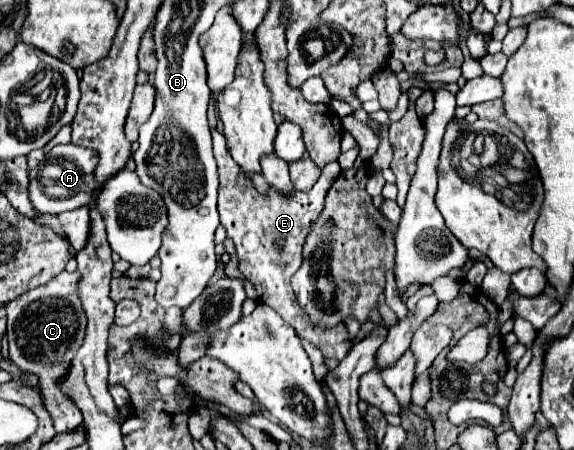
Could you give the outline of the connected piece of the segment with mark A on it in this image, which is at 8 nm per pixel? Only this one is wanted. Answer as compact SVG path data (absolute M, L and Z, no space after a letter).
M56 145L48 151L40 163L40 167L30 171L30 185L28 185L28 199L36 205L40 213L62 213L84 207L92 199L92 185L94 185L94 167L98 163L98 155L92 149L78 147L78 145Z

